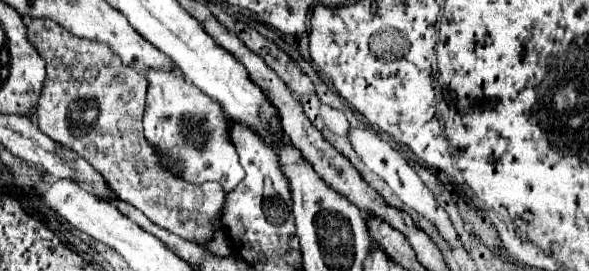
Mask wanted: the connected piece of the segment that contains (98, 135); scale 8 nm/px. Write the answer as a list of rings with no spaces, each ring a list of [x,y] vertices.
[[[33,19],[27,25],[27,29],[29,29],[31,43],[41,51],[41,55],[47,61],[45,87],[37,107],[39,129],[53,141],[63,143],[65,147],[73,149],[77,155],[87,159],[91,167],[95,167],[107,179],[107,183],[115,187],[115,193],[123,201],[135,205],[155,225],[203,247],[209,241],[213,241],[215,223],[219,219],[227,193],[223,191],[223,187],[219,187],[219,183],[191,185],[183,179],[173,177],[169,171],[165,171],[159,165],[155,151],[151,149],[151,145],[143,135],[143,107],[147,97],[147,79],[137,71],[133,71],[131,67],[123,65],[119,57],[113,51],[109,51],[105,45],[75,37],[65,27],[61,27],[51,19]]]

